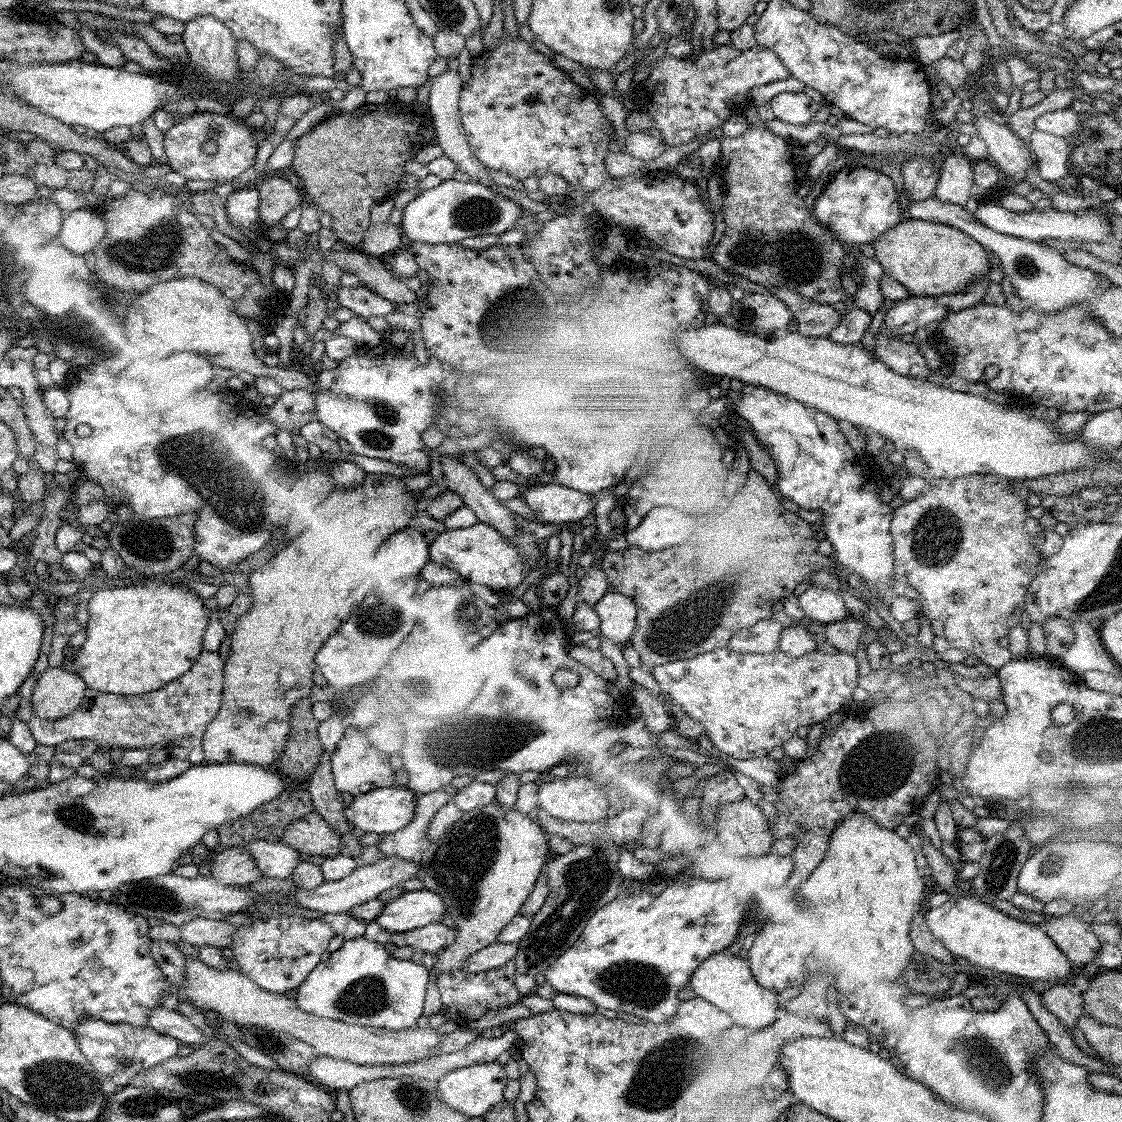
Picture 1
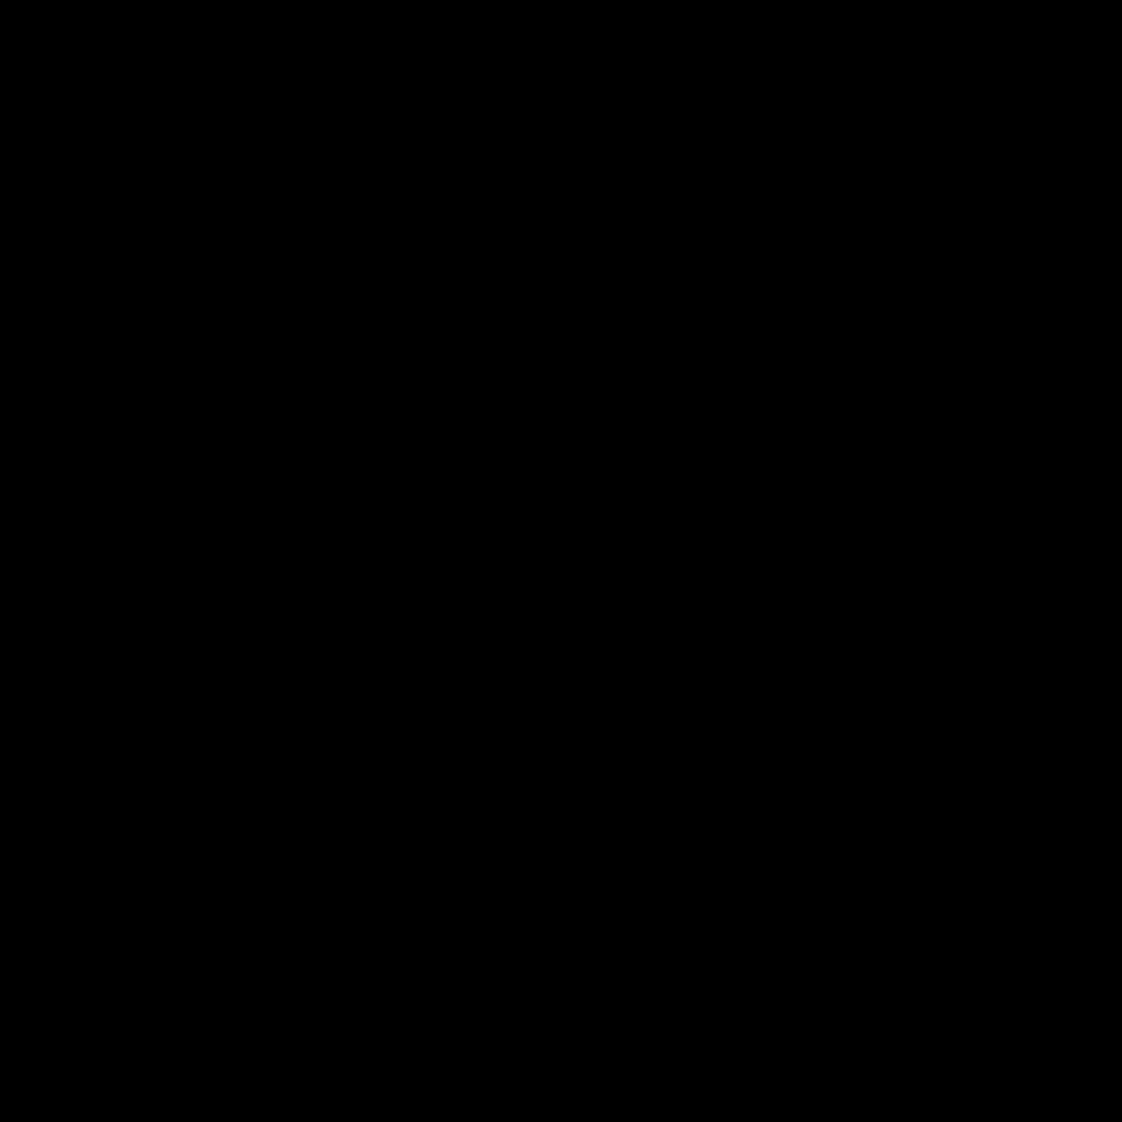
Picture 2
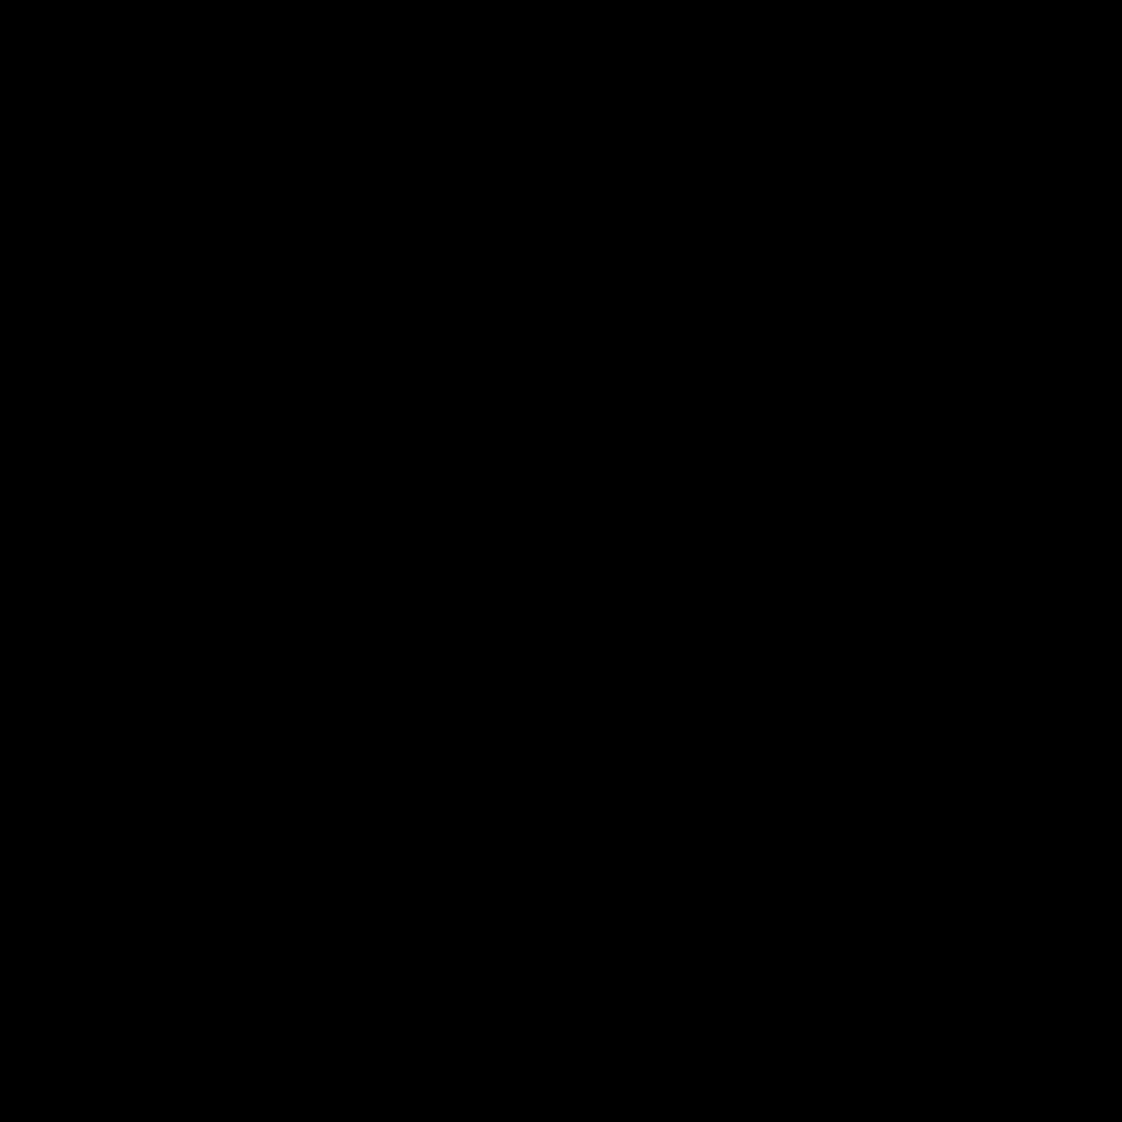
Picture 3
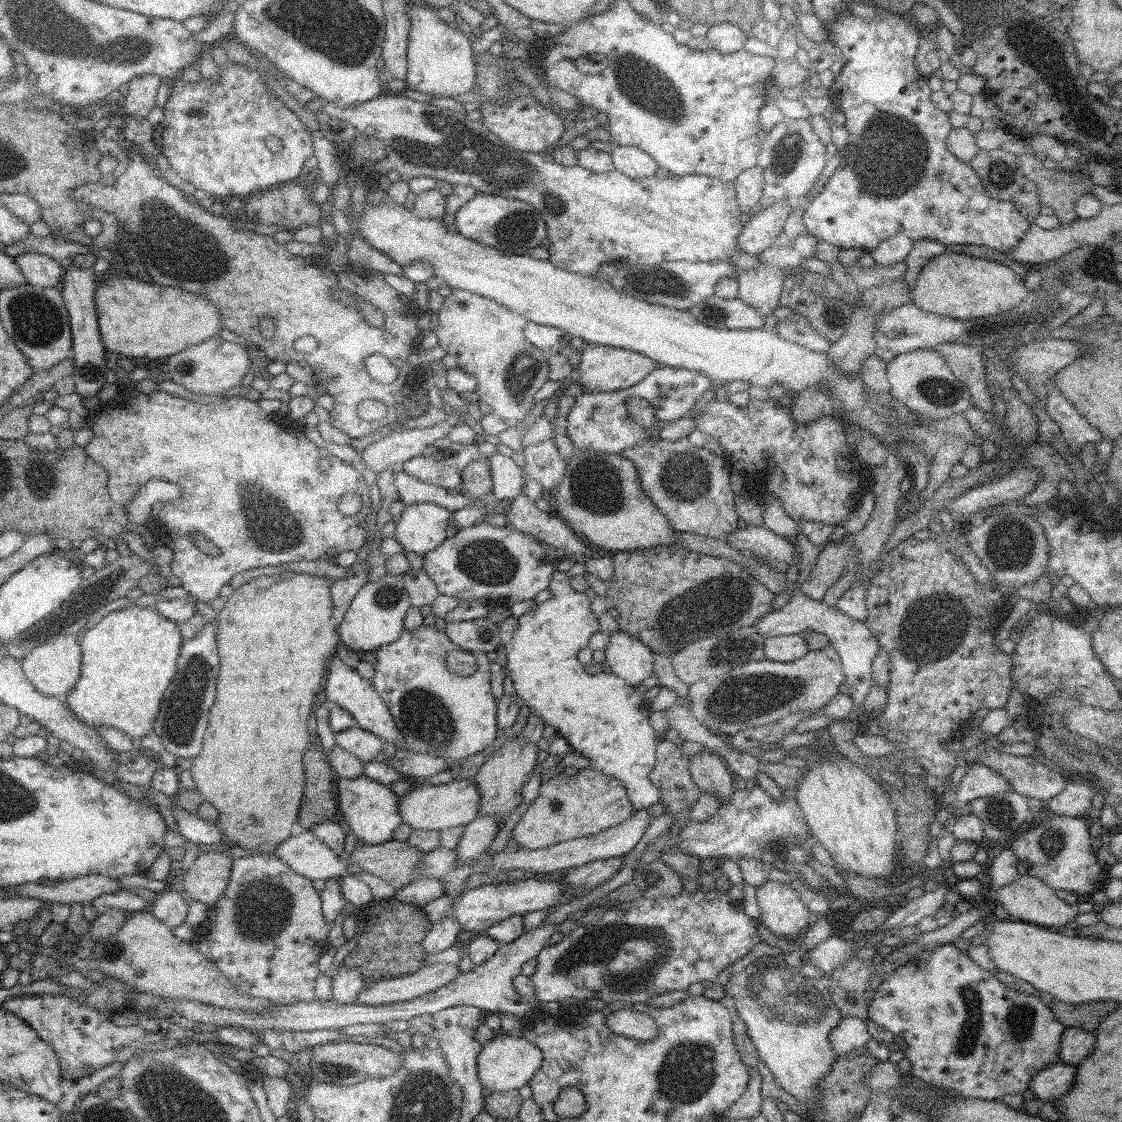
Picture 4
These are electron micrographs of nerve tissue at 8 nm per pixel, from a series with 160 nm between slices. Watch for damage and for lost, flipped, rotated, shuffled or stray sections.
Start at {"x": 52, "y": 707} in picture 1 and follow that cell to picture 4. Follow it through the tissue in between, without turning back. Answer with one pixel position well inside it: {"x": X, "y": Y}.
{"x": 54, "y": 668}

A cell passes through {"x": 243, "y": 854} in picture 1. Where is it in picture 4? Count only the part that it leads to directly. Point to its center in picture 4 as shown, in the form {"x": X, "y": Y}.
{"x": 207, "y": 880}

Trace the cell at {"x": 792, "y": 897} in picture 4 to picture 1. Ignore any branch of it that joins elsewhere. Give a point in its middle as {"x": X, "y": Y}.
{"x": 777, "y": 959}

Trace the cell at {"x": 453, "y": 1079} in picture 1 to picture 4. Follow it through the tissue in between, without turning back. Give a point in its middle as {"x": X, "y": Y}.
{"x": 508, "y": 1062}

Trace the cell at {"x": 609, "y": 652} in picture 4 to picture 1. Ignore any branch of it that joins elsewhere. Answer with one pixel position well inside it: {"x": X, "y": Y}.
{"x": 618, "y": 615}

